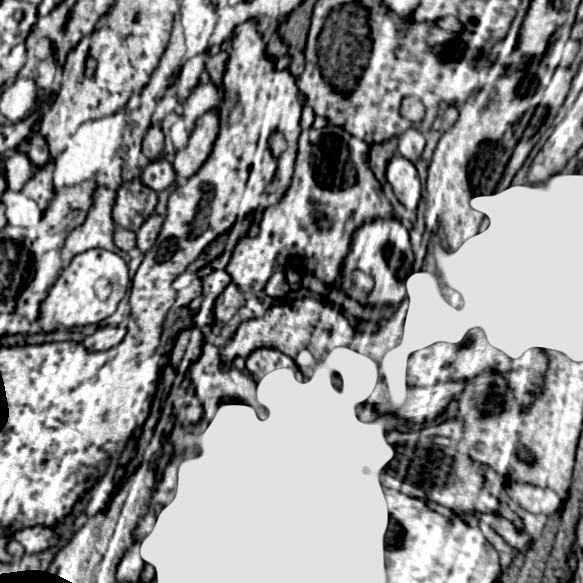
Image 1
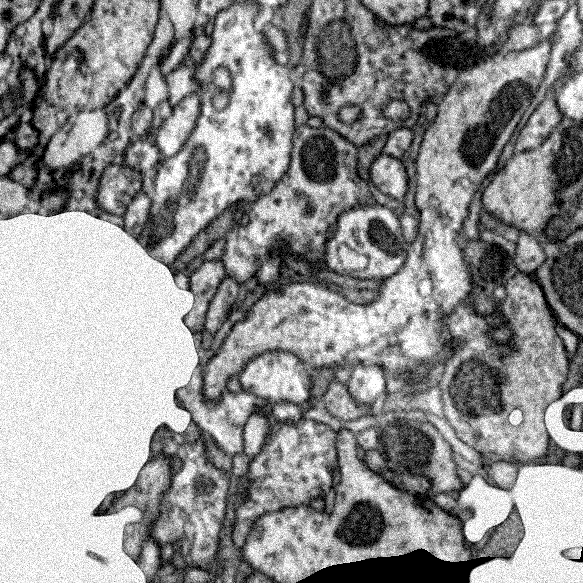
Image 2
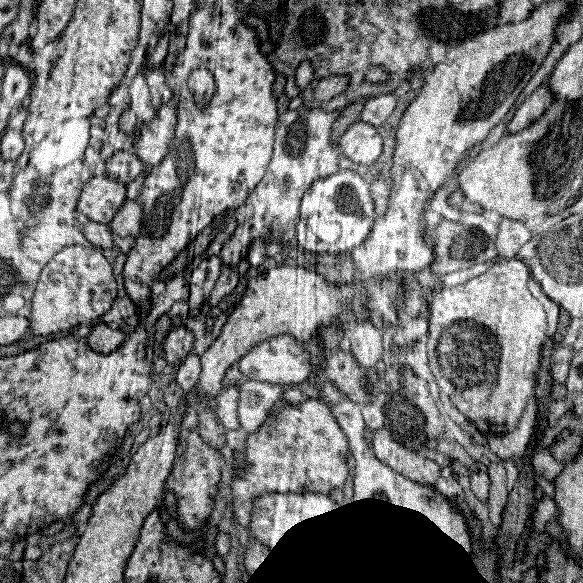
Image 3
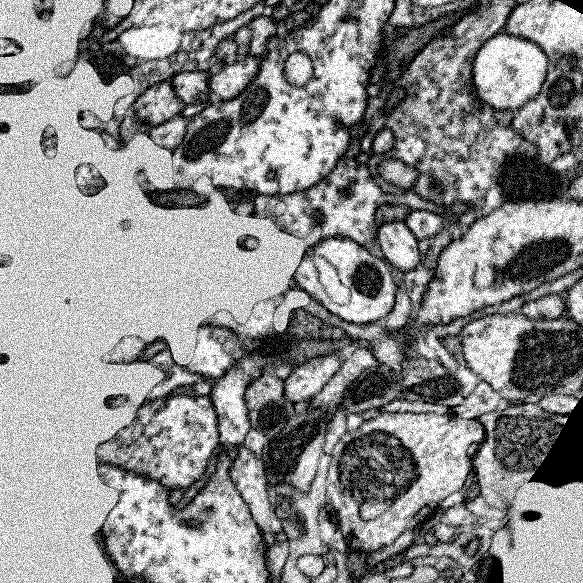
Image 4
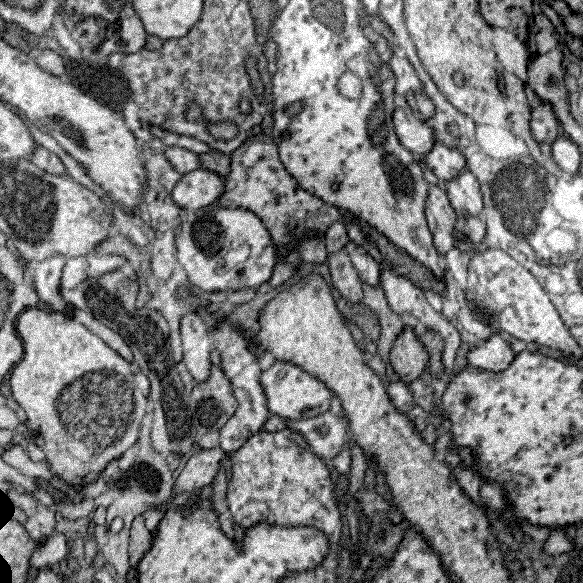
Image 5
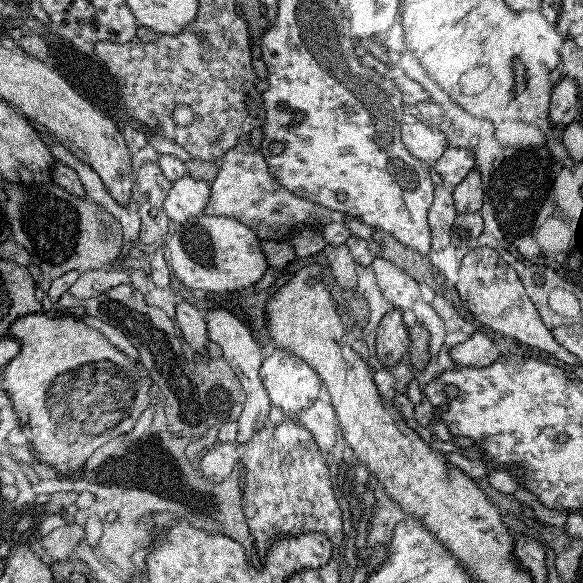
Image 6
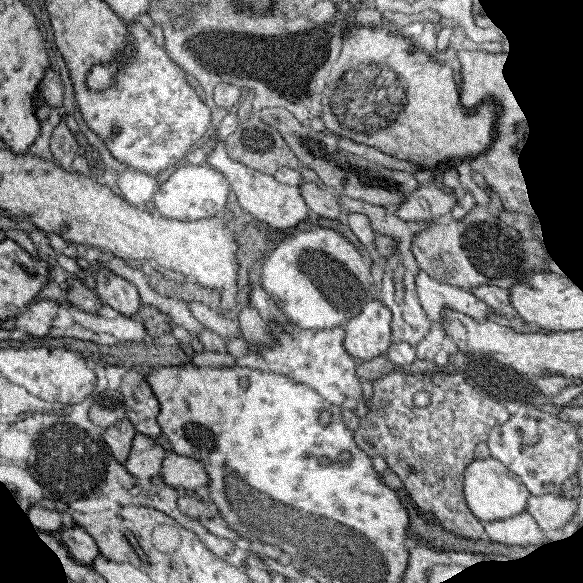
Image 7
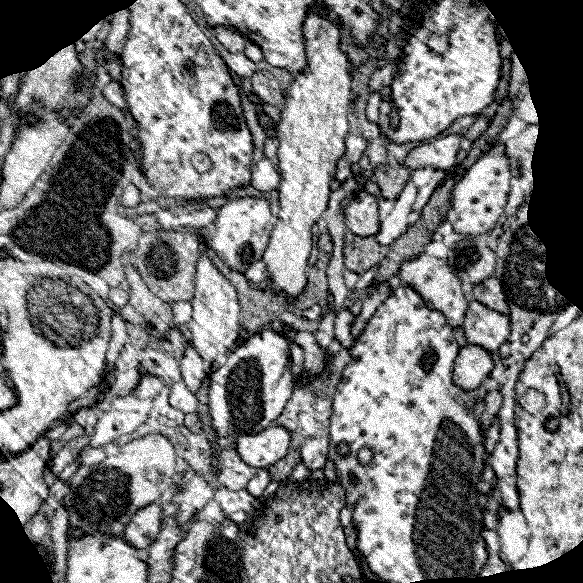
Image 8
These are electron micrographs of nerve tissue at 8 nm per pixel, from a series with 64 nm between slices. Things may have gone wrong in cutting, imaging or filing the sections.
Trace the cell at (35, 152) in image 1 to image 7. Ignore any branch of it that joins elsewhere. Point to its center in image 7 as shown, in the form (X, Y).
(82, 546)

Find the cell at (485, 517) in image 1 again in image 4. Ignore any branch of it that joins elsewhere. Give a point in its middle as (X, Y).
(311, 566)

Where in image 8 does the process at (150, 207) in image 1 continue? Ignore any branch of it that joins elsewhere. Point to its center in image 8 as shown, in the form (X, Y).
(488, 292)

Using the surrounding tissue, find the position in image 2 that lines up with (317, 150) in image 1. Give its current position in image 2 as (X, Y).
(305, 148)

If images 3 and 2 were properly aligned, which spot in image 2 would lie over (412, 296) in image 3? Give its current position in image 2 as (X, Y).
(431, 327)

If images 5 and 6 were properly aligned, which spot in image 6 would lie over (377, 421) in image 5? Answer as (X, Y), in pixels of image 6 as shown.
(361, 410)

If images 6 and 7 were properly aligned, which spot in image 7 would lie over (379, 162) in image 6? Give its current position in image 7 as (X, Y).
(224, 437)

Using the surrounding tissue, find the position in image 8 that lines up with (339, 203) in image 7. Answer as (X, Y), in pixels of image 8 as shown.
(180, 373)

